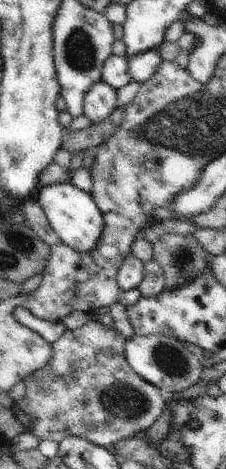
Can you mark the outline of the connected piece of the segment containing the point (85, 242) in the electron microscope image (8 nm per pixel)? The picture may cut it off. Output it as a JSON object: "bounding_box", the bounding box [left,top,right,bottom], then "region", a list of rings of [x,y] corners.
{"bounding_box":[36,182,106,252],"region":[[[71,182],[55,183],[39,188],[36,201],[45,211],[52,229],[66,245],[74,248],[77,252],[87,252],[95,246],[95,243],[98,243],[106,222],[90,193],[84,192]]]}

